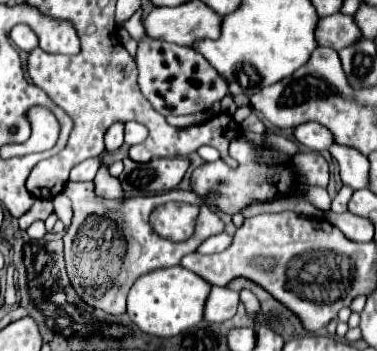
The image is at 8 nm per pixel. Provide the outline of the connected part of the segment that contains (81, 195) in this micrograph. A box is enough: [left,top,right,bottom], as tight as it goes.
[63,181,221,315]

